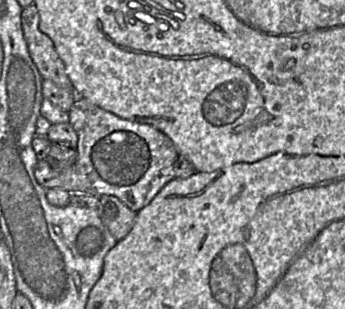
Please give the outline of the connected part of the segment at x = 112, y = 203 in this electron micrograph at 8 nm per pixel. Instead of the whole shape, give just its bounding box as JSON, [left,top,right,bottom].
[97,195,136,241]

